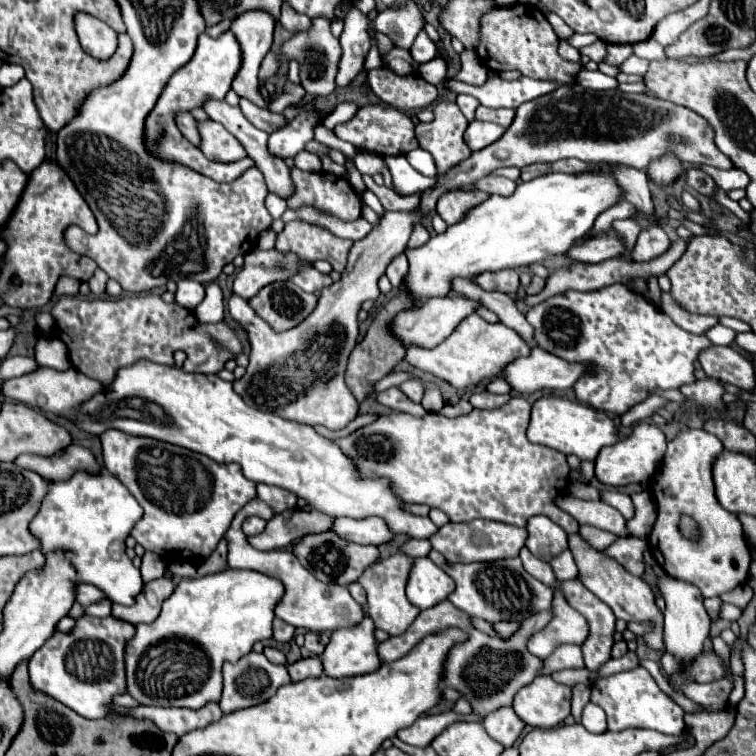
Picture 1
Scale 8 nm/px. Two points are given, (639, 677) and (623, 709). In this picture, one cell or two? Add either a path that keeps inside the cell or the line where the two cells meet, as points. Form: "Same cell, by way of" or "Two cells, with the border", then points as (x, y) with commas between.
Same cell, by way of (629, 693)

